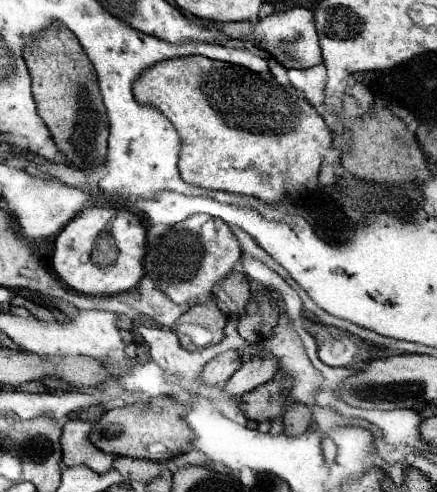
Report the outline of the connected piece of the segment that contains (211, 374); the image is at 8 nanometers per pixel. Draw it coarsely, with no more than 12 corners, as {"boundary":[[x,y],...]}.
{"boundary":[[236,351],[214,357],[200,373],[206,385],[222,385],[240,367]]}

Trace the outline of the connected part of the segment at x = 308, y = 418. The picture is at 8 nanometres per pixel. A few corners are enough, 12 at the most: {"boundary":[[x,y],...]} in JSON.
{"boundary":[[302,405],[284,407],[284,433],[302,435],[312,413]]}

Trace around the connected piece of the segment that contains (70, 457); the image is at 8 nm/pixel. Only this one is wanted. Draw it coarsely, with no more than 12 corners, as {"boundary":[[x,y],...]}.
{"boundary":[[68,421],[62,429],[62,463],[94,473],[112,469],[88,433],[94,423]]}

